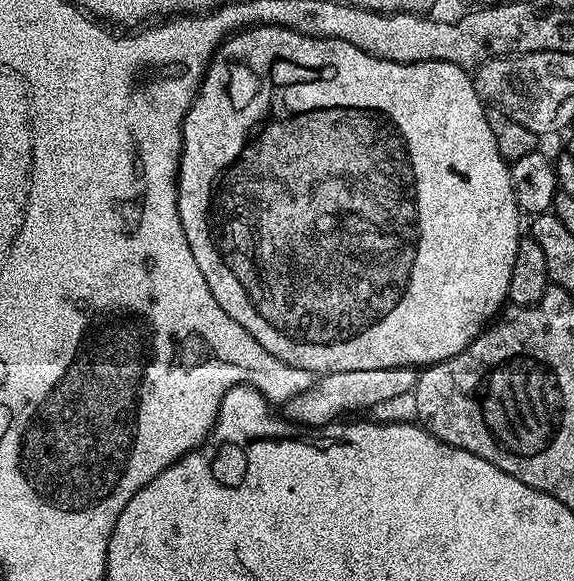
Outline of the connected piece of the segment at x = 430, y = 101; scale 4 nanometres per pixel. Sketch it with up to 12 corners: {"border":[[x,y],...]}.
{"border":[[254,25],[183,120],[213,299],[448,361],[521,238],[468,70]]}

